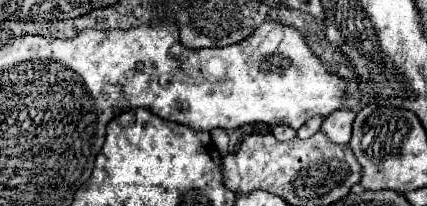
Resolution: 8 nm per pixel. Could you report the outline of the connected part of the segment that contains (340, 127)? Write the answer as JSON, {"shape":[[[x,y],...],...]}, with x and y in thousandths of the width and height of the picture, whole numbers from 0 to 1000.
{"shape":[[[799,524],[799,534],[785,534],[780,553],[770,553],[756,583],[752,631],[770,660],[770,680],[780,680],[789,699],[817,699],[827,583],[831,583],[831,544]]]}

